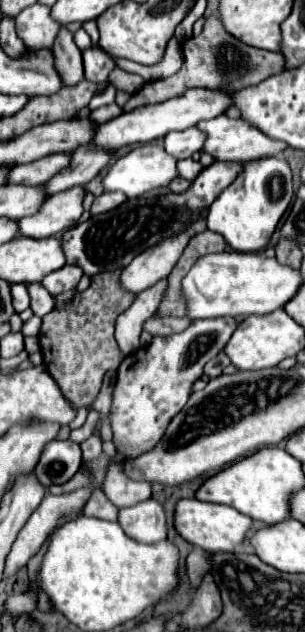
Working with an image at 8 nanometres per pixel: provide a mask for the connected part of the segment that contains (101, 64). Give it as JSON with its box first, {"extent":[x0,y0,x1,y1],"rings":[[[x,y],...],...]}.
{"extent":[82,45,114,83],"rings":[[[98,45],[92,49],[86,49],[82,53],[84,57],[84,75],[92,83],[108,83],[108,75],[114,69],[114,61],[110,55],[106,55]]]}

